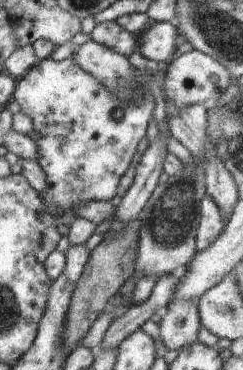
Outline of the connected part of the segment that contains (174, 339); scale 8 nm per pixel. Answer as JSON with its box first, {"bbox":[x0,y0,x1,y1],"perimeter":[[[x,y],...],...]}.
{"bbox":[160,302,202,351],"perimeter":[[[171,302],[163,310],[160,337],[167,350],[181,351],[197,342],[197,333],[202,326],[197,302]]]}

